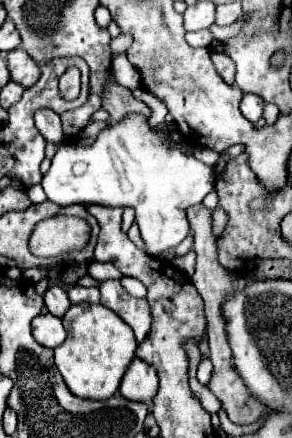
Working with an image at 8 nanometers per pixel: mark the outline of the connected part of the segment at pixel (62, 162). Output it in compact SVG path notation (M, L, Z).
M130 113L118 123L110 123L104 127L92 145L60 145L48 173L44 175L44 193L46 197L60 205L104 205L104 207L132 207L136 211L136 223L140 227L140 235L146 243L146 252L163 258L166 249L176 247L190 233L190 223L186 217L186 209L190 205L202 203L202 199L214 189L214 167L198 161L188 149L186 143L170 141L162 131L152 129L148 119L140 113Z

